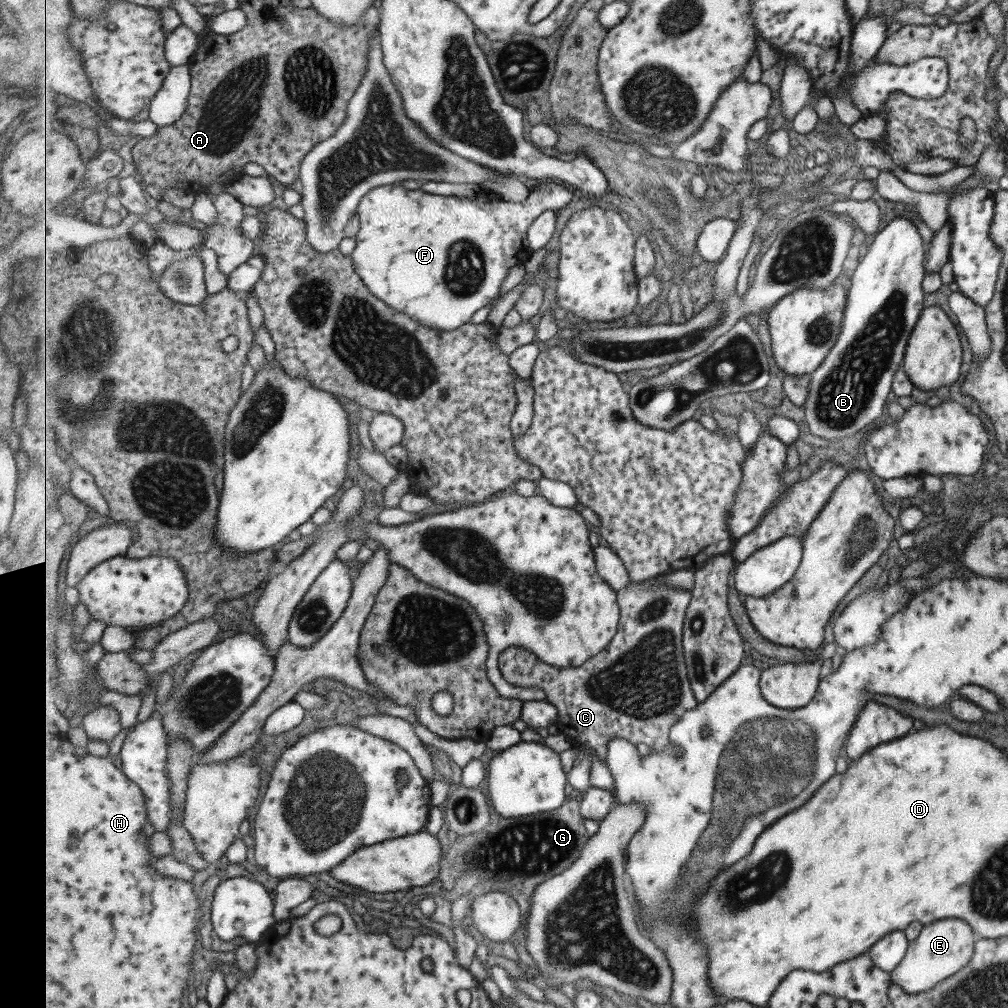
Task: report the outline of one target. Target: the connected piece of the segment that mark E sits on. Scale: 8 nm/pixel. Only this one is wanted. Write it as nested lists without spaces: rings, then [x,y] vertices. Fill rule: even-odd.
[[[944,918],[922,925],[919,934],[908,942],[903,958],[890,970],[890,982],[898,984],[907,993],[918,993],[933,988],[936,983],[961,970],[971,958],[976,937],[971,927],[958,918]]]

